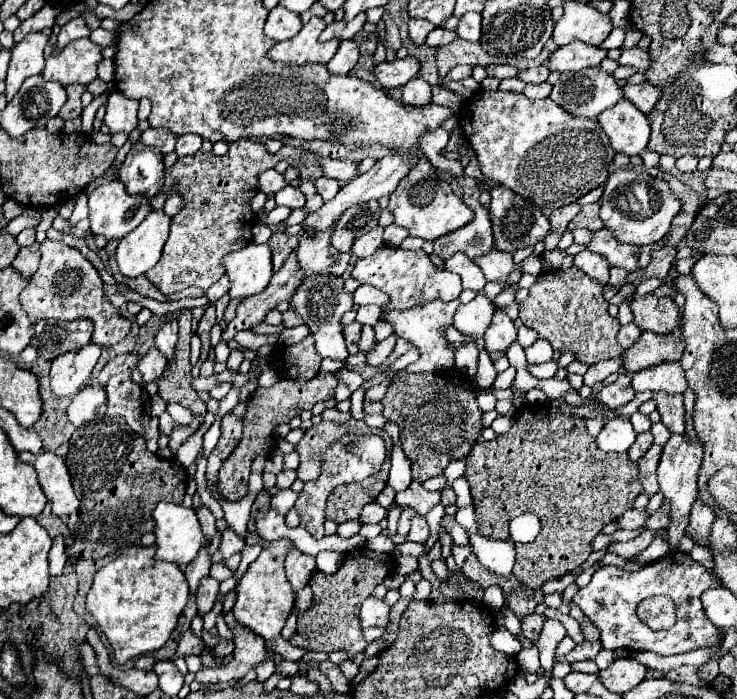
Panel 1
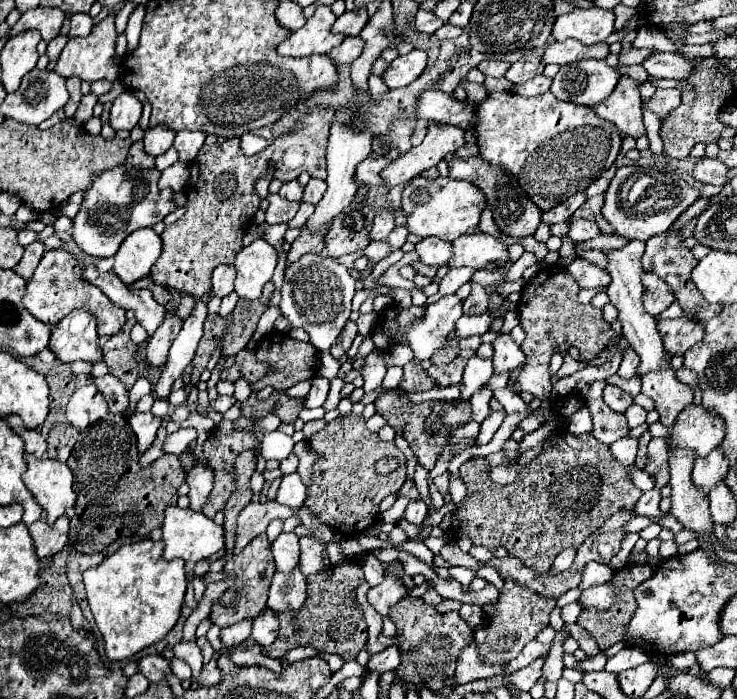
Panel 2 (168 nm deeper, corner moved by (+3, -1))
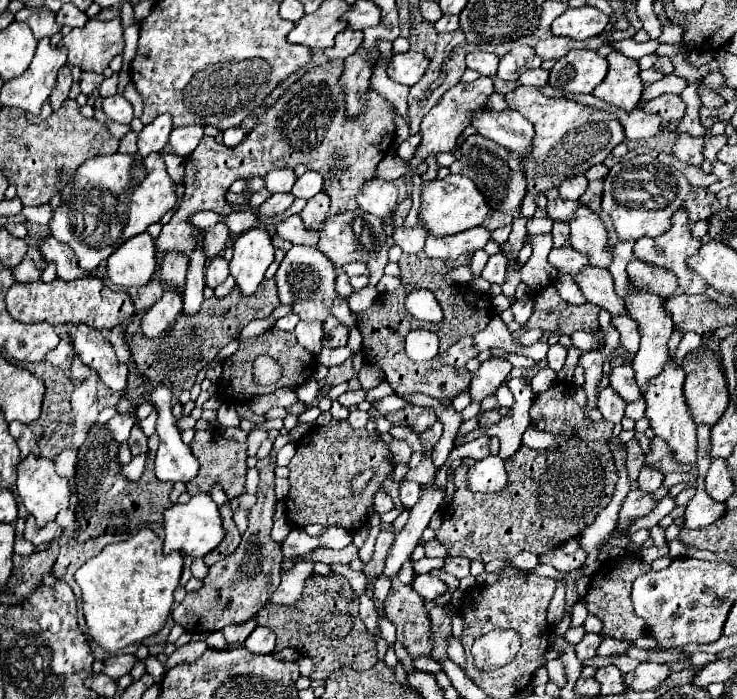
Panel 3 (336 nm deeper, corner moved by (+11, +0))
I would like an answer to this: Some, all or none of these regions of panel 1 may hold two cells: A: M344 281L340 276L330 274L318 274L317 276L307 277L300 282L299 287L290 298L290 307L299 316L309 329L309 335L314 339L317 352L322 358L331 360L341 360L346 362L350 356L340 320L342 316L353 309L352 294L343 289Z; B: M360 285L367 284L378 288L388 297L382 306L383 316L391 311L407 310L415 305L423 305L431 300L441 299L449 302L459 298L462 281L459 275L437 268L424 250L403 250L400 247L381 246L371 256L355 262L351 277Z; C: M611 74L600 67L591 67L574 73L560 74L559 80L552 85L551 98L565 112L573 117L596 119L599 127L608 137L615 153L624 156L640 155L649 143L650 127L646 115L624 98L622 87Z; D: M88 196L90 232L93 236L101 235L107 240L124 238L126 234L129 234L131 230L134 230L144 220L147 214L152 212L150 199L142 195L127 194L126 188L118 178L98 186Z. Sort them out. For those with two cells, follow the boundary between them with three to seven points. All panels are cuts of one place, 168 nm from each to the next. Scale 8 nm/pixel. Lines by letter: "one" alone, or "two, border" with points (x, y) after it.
A: one
B: one
C: two, border (623, 98), (619, 99), (611, 107), (605, 108), (596, 119)
D: one

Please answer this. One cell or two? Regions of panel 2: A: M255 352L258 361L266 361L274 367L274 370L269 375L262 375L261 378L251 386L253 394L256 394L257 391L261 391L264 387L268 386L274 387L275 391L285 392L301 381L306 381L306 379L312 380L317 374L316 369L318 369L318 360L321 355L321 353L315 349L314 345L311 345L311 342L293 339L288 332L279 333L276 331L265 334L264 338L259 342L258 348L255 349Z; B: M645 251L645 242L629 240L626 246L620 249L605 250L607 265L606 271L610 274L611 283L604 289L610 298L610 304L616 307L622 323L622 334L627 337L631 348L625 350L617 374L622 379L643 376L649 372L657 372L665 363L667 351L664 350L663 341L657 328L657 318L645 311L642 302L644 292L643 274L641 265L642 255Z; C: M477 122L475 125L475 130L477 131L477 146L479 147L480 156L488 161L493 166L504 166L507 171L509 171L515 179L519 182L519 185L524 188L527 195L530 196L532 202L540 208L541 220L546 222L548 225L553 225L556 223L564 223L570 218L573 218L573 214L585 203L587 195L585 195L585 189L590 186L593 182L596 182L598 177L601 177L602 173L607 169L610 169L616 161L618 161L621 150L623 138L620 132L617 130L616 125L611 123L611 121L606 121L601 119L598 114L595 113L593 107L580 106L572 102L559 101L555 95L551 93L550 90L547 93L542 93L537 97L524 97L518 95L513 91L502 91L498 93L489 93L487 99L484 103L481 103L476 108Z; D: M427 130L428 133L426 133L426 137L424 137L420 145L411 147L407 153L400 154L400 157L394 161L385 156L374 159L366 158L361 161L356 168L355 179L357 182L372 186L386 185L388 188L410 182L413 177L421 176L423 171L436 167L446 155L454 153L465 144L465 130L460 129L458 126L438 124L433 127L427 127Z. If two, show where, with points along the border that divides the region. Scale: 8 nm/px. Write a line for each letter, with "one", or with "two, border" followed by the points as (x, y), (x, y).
A: one
B: two, border (631, 348), (640, 360), (636, 369), (637, 374)
C: two, border (584, 192), (576, 191), (554, 207), (541, 212)
D: two, border (391, 161), (380, 172), (385, 184)

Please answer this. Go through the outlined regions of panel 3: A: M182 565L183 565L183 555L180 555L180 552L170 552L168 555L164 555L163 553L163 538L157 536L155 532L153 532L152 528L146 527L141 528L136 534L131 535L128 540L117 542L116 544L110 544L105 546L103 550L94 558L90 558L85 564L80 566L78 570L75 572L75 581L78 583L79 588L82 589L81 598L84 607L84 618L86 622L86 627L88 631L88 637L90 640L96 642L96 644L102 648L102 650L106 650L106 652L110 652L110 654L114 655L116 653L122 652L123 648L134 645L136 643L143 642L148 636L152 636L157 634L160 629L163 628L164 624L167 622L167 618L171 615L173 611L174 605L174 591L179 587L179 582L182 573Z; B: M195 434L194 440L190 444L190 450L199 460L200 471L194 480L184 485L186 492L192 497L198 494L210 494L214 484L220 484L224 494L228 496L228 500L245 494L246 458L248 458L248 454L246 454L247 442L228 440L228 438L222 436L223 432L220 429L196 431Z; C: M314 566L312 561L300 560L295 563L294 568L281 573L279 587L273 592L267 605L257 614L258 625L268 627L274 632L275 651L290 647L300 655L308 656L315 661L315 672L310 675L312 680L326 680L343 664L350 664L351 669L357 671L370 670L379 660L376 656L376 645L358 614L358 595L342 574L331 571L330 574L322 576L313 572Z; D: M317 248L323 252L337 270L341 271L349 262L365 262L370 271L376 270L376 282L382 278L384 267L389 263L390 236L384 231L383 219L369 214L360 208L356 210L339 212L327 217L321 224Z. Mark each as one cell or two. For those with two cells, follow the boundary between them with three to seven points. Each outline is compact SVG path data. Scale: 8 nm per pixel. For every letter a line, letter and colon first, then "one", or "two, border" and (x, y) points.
A: one
B: one
C: two, border (313, 573), (305, 579), (300, 597), (294, 603), (291, 605), (267, 605)
D: one

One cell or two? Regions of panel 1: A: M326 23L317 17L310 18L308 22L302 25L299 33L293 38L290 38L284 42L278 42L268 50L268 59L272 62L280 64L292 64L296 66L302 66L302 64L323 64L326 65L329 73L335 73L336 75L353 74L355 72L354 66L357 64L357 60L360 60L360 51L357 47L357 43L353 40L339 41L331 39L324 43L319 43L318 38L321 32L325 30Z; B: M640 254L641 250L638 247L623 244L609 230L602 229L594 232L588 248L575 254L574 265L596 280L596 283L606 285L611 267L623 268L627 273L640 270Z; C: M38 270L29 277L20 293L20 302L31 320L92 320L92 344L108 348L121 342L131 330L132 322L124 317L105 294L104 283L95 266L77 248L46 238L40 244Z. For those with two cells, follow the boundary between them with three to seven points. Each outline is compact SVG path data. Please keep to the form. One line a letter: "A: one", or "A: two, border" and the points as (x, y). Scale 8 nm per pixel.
A: two, border (340, 41), (332, 58), (325, 64)
B: two, border (587, 249), (601, 254), (612, 266)
C: one

